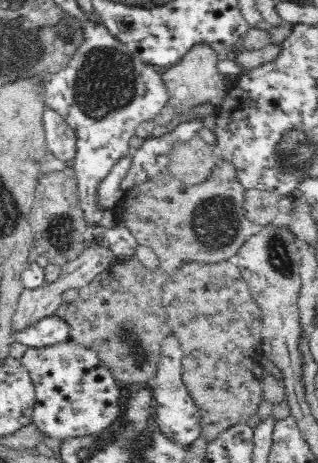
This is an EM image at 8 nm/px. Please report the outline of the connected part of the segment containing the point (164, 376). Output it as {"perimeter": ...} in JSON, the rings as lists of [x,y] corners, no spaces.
{"perimeter":[[[169,335],[161,346],[161,357],[157,366],[157,373],[152,380],[152,396],[154,406],[156,430],[166,435],[168,439],[189,446],[201,435],[200,408],[193,401],[187,386],[182,380],[182,354],[180,342],[172,335]]]}

